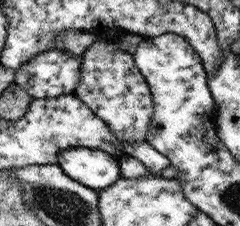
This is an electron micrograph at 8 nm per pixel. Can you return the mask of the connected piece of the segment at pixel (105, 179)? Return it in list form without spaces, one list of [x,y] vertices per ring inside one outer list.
[[[69,148],[59,154],[61,170],[83,186],[101,190],[121,180],[121,159],[101,150]]]

